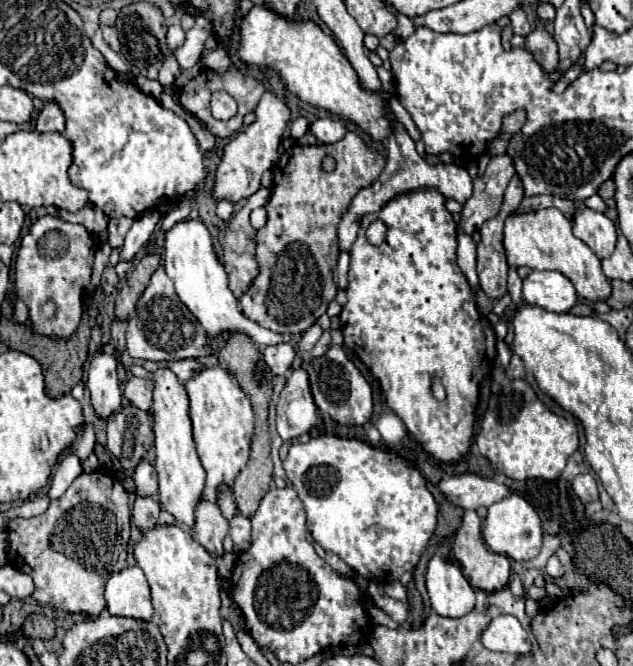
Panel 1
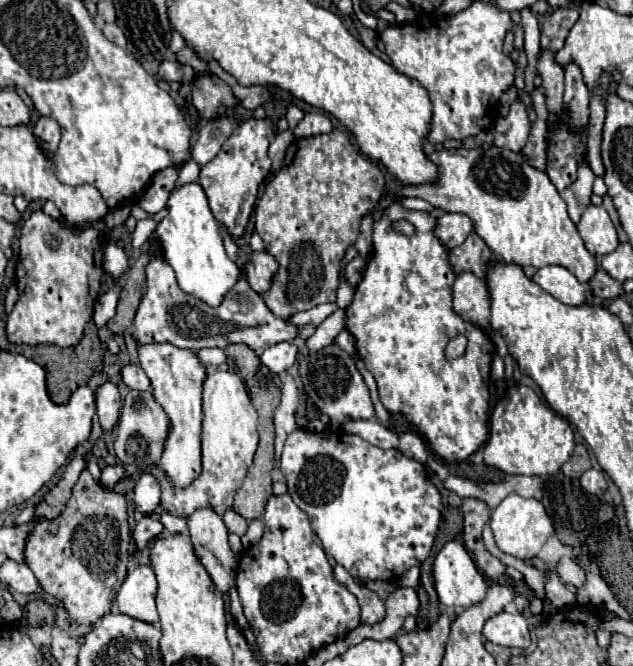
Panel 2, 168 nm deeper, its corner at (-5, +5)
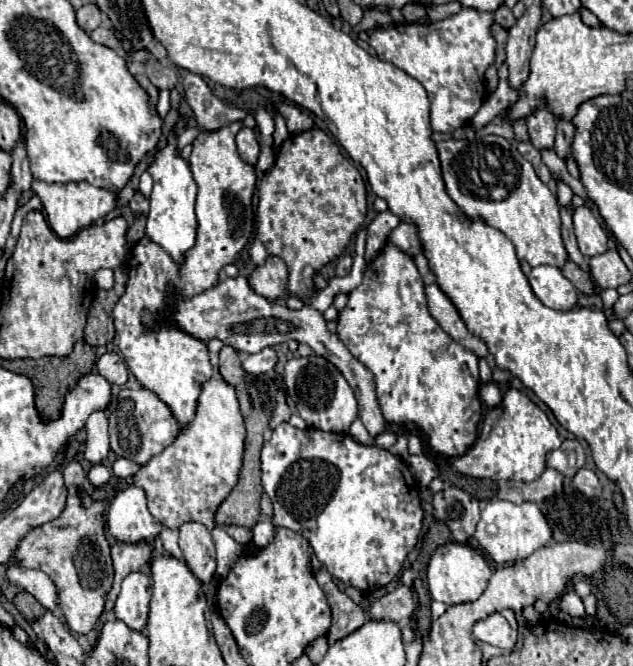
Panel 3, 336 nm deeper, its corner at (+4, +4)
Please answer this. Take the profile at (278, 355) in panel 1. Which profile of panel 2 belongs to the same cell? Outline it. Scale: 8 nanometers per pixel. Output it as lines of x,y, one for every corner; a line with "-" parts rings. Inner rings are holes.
292,341
286,343
276,343
268,349
264,349
264,353
260,355
260,361
272,369
274,373
286,371
290,365
294,365
296,361
296,345

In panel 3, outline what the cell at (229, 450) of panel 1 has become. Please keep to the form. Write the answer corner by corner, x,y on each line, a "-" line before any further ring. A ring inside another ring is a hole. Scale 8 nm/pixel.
211,378
201,388
195,420
181,428
171,446
135,472
133,484
145,490
149,510
163,526
181,528
185,522
199,522
213,530
213,516
219,504
237,484
243,460
243,440
245,424
235,388
223,378

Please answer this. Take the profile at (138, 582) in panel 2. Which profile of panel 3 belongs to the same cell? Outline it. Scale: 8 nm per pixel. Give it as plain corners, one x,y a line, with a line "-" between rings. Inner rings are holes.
131,572
123,584
115,602
115,614
131,630
143,632
149,616
151,580
143,572

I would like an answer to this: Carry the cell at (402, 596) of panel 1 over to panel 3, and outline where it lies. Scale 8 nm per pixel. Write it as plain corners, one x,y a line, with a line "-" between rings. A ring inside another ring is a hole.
397,586
393,592
381,596
369,610
371,618
375,620
393,620
399,622
405,616
411,616
411,612
415,610
415,602
413,602
413,592
407,586

